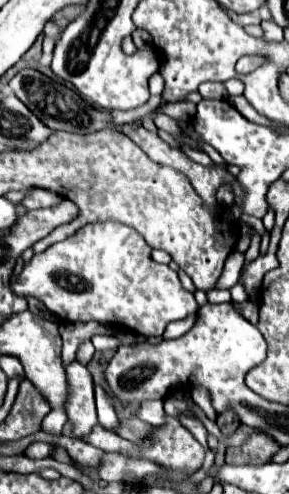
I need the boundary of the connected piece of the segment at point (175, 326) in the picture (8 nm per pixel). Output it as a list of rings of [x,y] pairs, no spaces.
[[[196,313],[191,314],[191,317],[186,317],[183,320],[173,321],[167,325],[163,339],[175,339],[181,337],[185,331],[189,331],[195,324]]]

